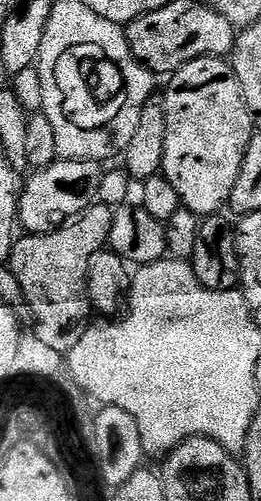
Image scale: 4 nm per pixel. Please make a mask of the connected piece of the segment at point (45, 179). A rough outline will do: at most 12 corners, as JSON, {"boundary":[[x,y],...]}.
{"boundary":[[57,159],[18,193],[18,225],[53,233],[100,196],[99,161]]}

